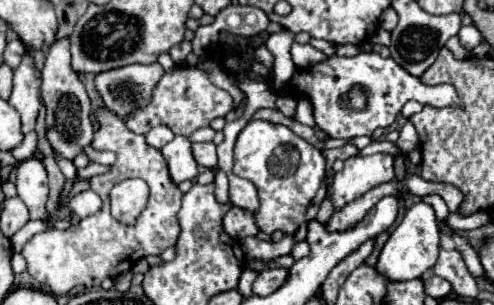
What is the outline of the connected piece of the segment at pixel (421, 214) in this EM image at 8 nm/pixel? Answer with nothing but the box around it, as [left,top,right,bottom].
[376,203,440,281]

